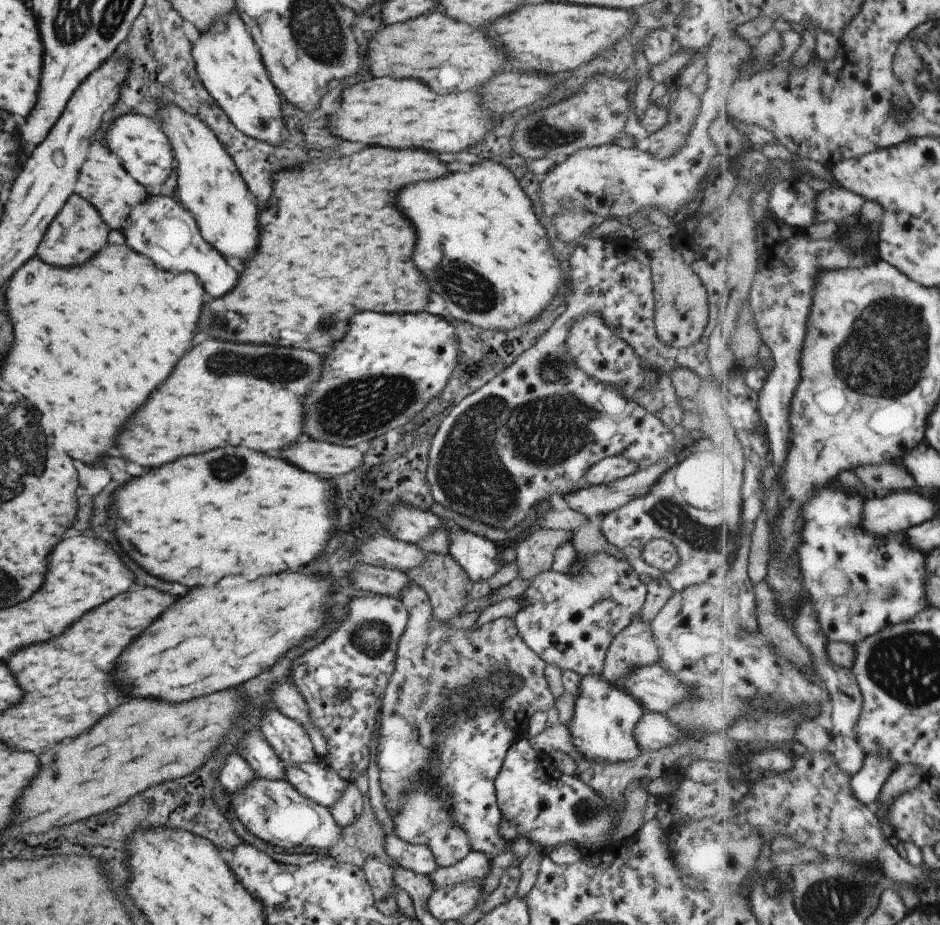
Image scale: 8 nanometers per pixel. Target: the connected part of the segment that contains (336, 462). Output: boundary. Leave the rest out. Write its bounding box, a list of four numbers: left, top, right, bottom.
[282,438,362,476]

